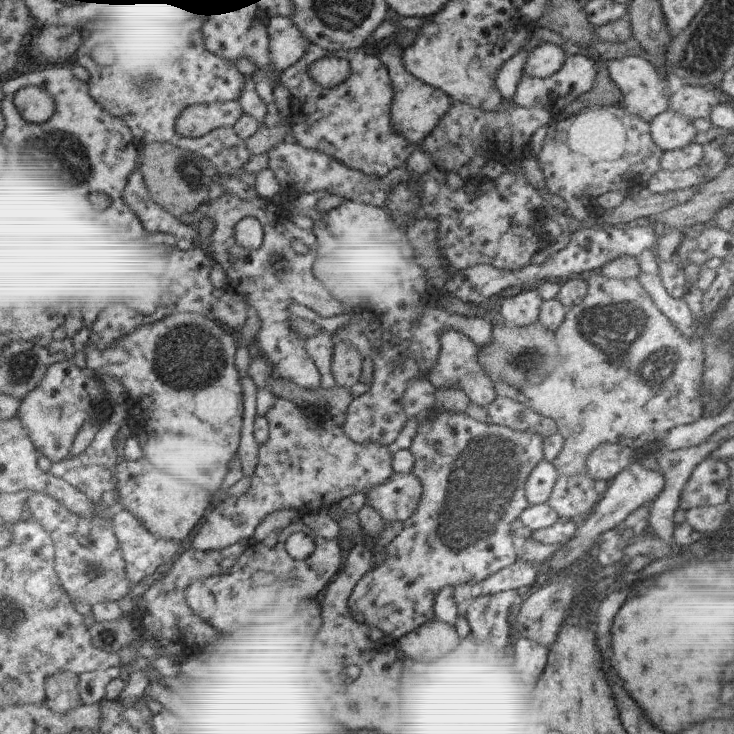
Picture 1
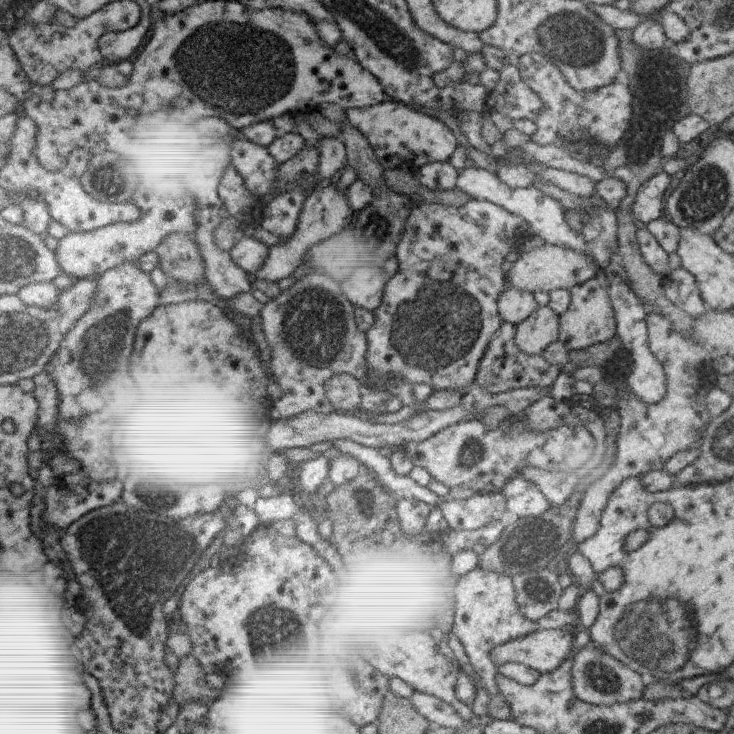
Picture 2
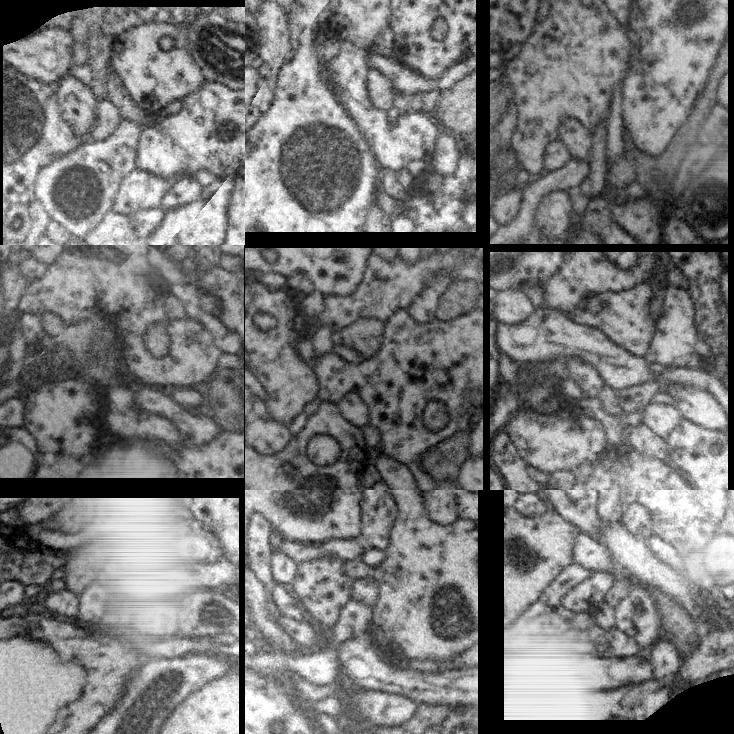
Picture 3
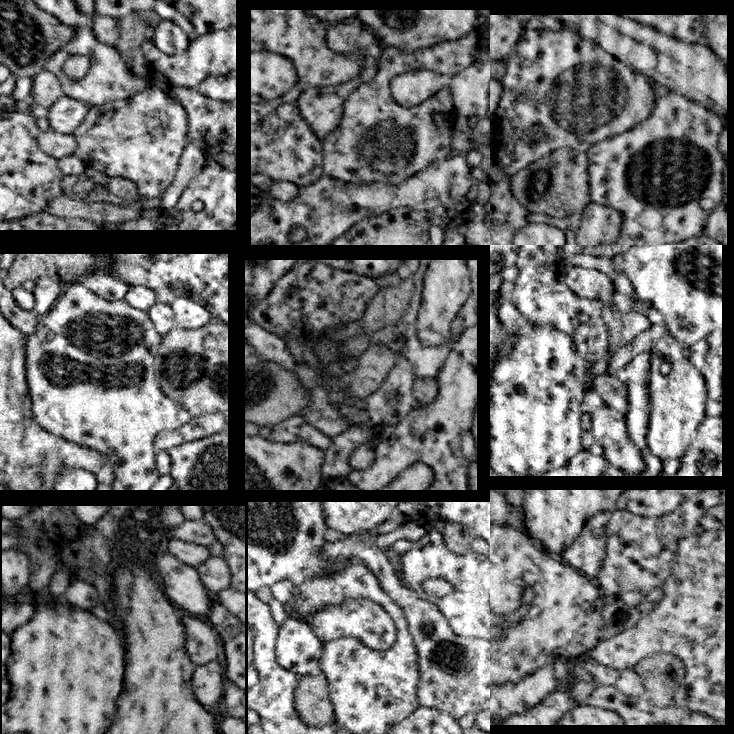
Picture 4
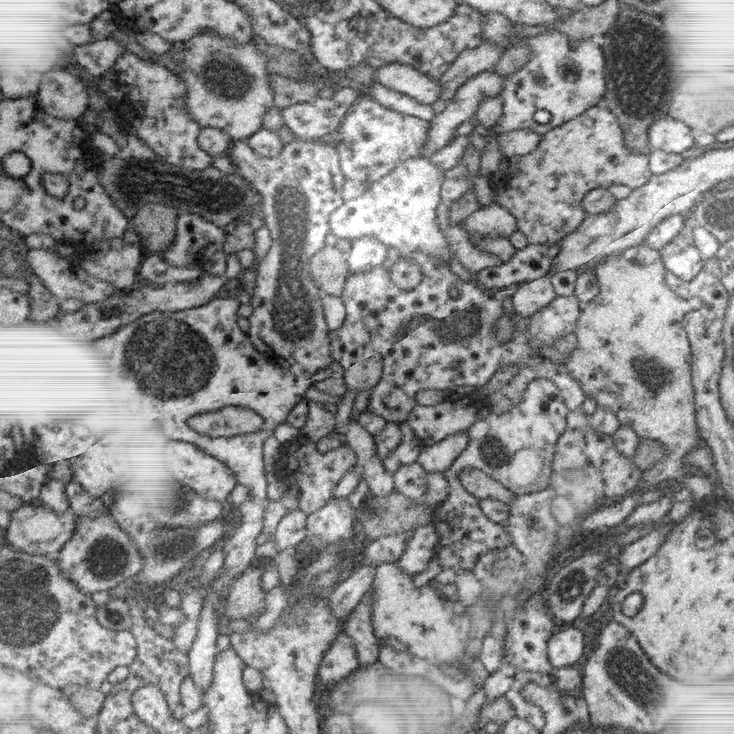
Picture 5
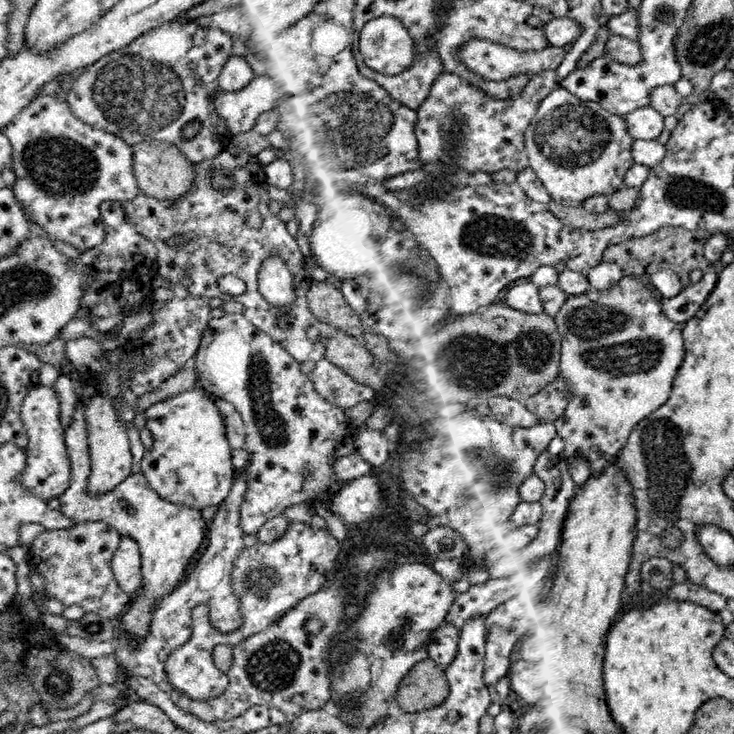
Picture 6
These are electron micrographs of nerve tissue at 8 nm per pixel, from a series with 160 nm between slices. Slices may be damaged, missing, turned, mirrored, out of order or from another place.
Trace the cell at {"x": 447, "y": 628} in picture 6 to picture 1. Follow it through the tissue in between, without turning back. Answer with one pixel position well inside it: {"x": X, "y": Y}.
{"x": 433, "y": 641}

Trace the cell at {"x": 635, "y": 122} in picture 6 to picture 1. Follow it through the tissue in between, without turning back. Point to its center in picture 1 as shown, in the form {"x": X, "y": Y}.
{"x": 671, "y": 131}

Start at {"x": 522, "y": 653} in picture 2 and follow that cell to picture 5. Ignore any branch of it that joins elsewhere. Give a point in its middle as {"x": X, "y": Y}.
{"x": 567, "y": 647}

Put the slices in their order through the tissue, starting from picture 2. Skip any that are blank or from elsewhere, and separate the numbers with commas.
2, 5, 3, 1, 4, 6

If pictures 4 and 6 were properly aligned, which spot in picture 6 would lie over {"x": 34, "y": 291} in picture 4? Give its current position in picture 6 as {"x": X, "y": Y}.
{"x": 678, "y": 273}

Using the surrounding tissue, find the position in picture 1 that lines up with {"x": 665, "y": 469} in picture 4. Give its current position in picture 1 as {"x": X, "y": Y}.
{"x": 55, "y": 483}

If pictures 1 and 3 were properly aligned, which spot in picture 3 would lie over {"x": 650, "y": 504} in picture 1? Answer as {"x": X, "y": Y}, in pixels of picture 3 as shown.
{"x": 332, "y": 665}

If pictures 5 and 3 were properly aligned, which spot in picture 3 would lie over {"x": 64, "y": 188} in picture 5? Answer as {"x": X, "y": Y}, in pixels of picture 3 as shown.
{"x": 449, "y": 9}

